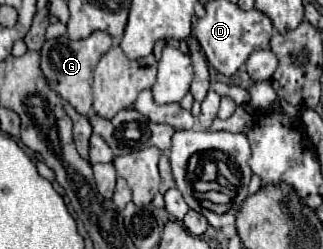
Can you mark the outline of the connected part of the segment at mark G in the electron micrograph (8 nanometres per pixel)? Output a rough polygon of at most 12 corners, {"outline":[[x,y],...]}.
{"outline":[[103,31],[45,41],[41,71],[81,115],[93,67],[111,47]]}

